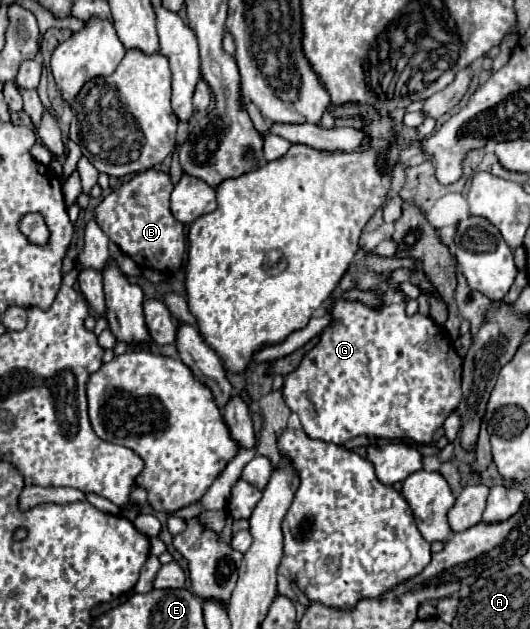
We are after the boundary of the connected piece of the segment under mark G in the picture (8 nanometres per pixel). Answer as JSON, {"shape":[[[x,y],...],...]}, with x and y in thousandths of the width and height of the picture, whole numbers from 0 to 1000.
{"shape":[[[753,428],[738,437],[723,466],[723,491],[708,494],[685,482],[640,475],[625,494],[632,514],[606,529],[602,545],[572,568],[564,583],[538,599],[534,634],[568,666],[572,685],[587,698],[643,707],[666,695],[696,692],[723,698],[760,698],[779,704],[813,704],[825,679],[870,638],[870,568],[840,536],[828,517],[809,504],[764,501],[764,475],[745,459],[768,447],[775,431]]]}

